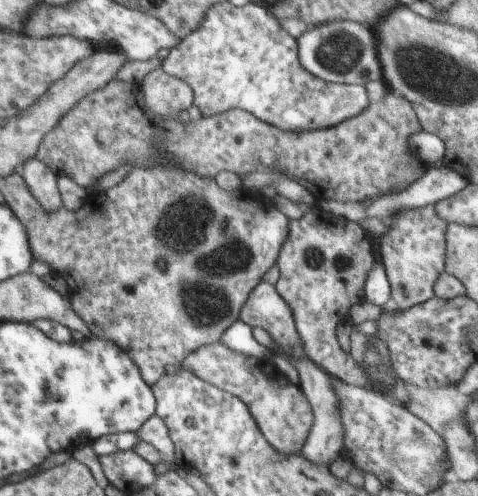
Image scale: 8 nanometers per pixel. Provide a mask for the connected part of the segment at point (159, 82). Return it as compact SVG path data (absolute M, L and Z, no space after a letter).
M162 67L148 72L140 82L143 104L160 118L179 118L178 114L193 104L192 87L181 78L168 74Z

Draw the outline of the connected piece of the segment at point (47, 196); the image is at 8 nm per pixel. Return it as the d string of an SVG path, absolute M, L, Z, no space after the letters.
M39 157L25 162L22 178L26 181L34 198L41 203L45 210L59 211L63 207L62 198L56 185L58 176Z

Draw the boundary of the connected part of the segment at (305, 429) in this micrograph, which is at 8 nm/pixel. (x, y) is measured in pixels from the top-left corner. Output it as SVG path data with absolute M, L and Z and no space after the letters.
M223 342L210 343L190 353L181 366L236 398L249 407L262 434L284 456L294 456L302 450L313 426L313 407L304 391L293 385L271 361L269 355L259 359L240 354Z

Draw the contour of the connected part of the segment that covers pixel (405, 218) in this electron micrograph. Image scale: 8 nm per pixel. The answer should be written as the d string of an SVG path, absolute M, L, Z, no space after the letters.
M435 204L395 212L390 230L377 239L379 252L391 286L391 297L400 311L412 309L435 296L433 286L445 270L448 259L447 223L435 211Z

